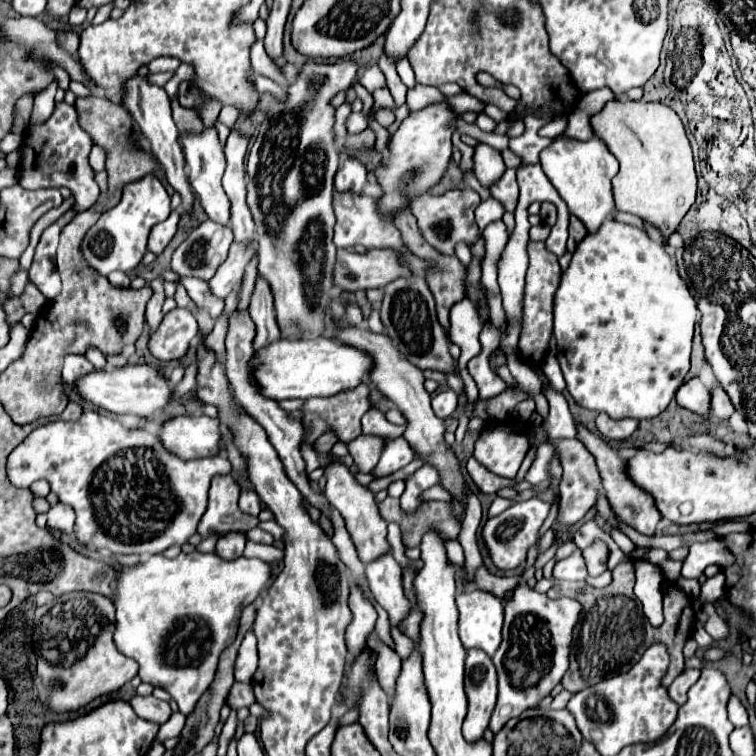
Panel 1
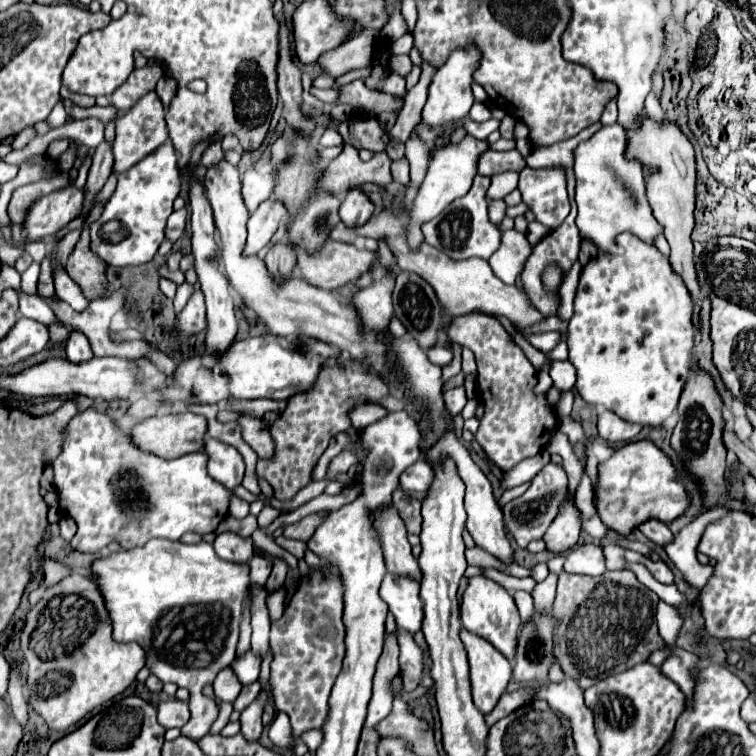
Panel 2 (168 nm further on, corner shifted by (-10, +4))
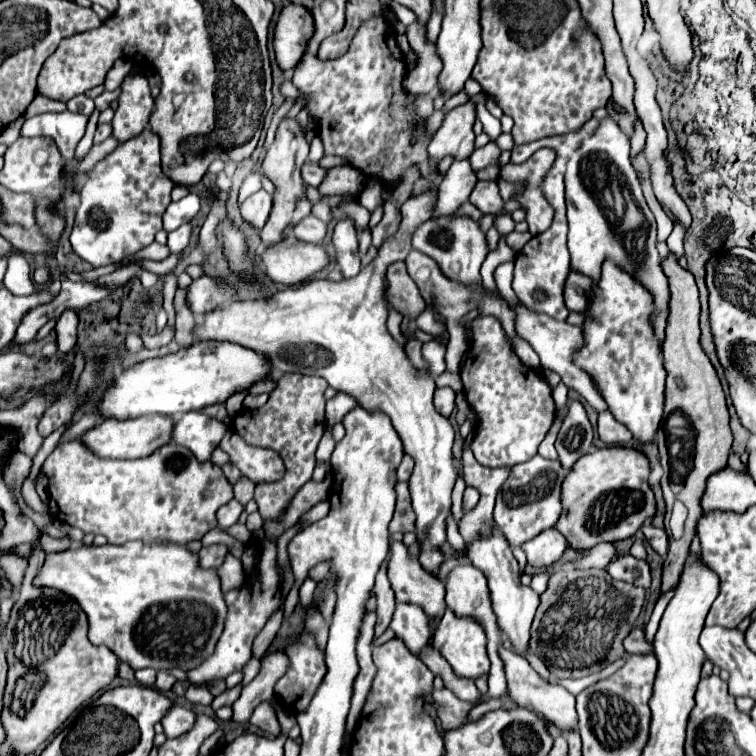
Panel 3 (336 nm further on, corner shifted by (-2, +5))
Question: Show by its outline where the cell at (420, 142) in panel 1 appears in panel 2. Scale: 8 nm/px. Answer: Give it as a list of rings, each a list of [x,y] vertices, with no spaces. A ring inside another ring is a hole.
[[[456,49],[456,53],[452,53],[452,57],[448,57],[448,61],[436,71],[432,83],[430,83],[430,93],[428,93],[428,101],[422,109],[422,123],[428,127],[442,127],[454,121],[460,121],[464,117],[468,117],[470,107],[474,103],[474,95],[472,95],[472,69],[476,69],[480,59],[480,53],[476,53],[476,49]]]

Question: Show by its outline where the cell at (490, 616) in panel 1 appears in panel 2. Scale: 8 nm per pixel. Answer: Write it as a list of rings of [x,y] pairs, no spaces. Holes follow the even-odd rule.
[[[484,575],[472,577],[468,583],[468,589],[462,595],[460,613],[462,613],[462,627],[466,631],[490,641],[502,655],[506,655],[512,661],[512,653],[516,649],[516,635],[520,629],[520,615],[514,599],[502,585],[498,585],[496,581]]]

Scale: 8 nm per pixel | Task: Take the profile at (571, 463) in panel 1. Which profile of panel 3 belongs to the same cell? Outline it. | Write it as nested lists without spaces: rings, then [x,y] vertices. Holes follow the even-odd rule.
[[[548,528],[538,536],[534,536],[532,540],[524,542],[520,548],[524,550],[530,566],[548,568],[562,558],[564,550],[568,548],[568,542],[564,540],[564,536],[560,536],[560,532],[556,532],[554,528]]]

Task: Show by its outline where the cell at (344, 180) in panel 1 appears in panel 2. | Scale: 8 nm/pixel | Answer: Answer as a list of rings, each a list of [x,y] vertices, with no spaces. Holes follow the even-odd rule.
[[[352,187],[344,201],[342,201],[342,207],[340,207],[340,217],[342,221],[348,225],[348,227],[356,227],[356,225],[362,225],[364,221],[368,221],[368,217],[372,215],[372,211],[376,211],[376,207],[372,205],[372,201],[368,199],[368,195],[358,189],[358,187]]]

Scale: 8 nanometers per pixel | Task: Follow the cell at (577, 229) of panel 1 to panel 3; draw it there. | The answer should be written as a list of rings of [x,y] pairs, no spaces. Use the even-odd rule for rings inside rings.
[[[570,272],[568,284],[564,290],[564,300],[570,312],[586,312],[588,304],[594,298],[592,282],[586,276],[580,276],[578,272]]]

